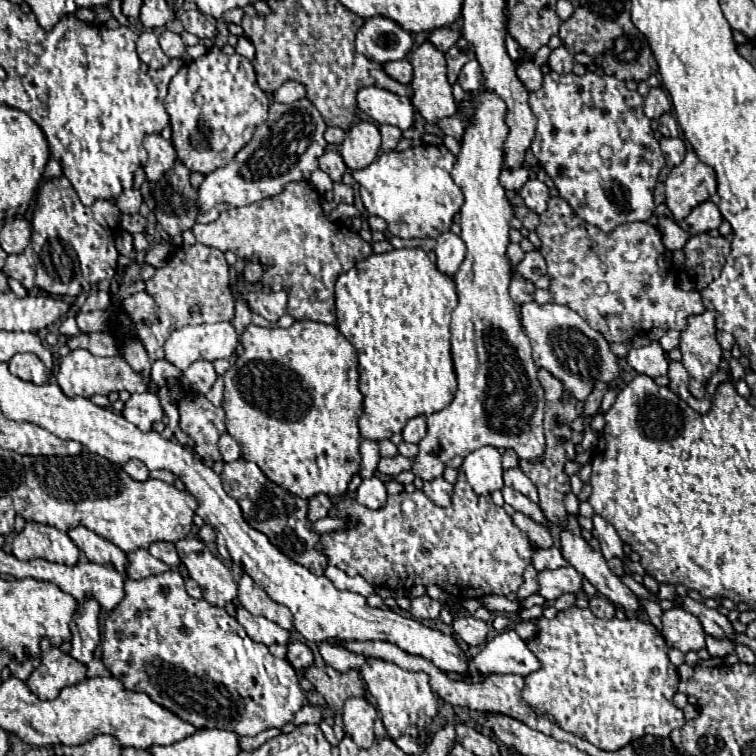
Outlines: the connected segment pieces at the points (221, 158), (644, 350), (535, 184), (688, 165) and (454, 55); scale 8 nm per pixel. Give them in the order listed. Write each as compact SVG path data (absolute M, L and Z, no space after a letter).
M218 47L180 67L168 85L164 105L170 115L178 161L202 175L224 167L268 117L268 97L256 83L252 63L236 53L226 55Z
M654 341L648 347L630 347L628 355L626 355L626 363L636 369L642 375L648 377L658 377L658 375L666 375L668 371L668 361L666 361L666 353L660 347L658 341Z
M528 179L520 189L520 197L524 199L526 207L538 215L546 211L546 203L550 199L548 187L540 179Z
M688 149L684 161L670 171L670 175L668 175L668 179L666 179L664 185L666 185L666 205L672 211L674 219L680 221L696 205L700 205L702 201L708 201L716 193L716 173L714 173L712 167L708 167L706 163L702 163L692 149Z
M460 37L450 47L450 51L446 53L446 65L448 65L448 81L450 81L450 85L456 83L456 77L460 73L462 65L468 63L468 61L472 61L472 59L474 59L474 47L464 37Z

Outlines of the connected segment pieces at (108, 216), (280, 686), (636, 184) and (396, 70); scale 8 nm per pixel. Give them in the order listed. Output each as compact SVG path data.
M66 177L48 179L36 197L36 209L32 217L34 227L56 227L56 235L72 245L76 251L81 275L88 275L90 285L98 281L112 279L116 273L116 257L118 251L114 244L114 233L118 228L120 210L110 201L96 201L86 207L80 203L76 191L72 189Z
M166 571L142 581L126 579L124 593L124 599L112 609L104 625L102 661L126 689L146 693L154 703L170 709L196 729L216 727L240 735L258 735L270 727L282 729L304 705L306 697L294 667L286 659L274 657L266 645L248 639L244 628L226 609L210 605L204 599L192 599L178 571Z
M548 71L542 89L530 93L530 109L538 121L530 149L540 167L552 177L560 197L564 197L584 221L608 233L622 223L648 221L652 217L656 207L652 191L666 161L652 133L650 119L644 115L644 99L638 91L630 91L626 83L614 75L596 75L588 71L578 77L574 73L558 75Z
M408 59L390 61L390 63L384 65L384 71L386 71L392 79L396 79L398 83L404 83L404 85L408 85L410 79L412 79L412 65L410 65Z

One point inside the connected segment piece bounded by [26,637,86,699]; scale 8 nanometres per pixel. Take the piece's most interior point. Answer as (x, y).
(58, 669)

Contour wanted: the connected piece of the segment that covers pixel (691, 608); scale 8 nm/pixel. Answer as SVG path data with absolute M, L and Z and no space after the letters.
M676 595L676 597L674 597L674 603L680 605L682 609L686 609L688 613L692 613L694 617L698 617L700 623L702 623L702 627L704 627L704 631L706 631L708 635L714 635L714 637L732 637L732 635L734 635L732 625L730 625L730 621L726 619L726 615L720 615L716 609L710 609L710 607L706 607L704 603L694 601L694 599L688 597L688 595L686 595L686 597Z

